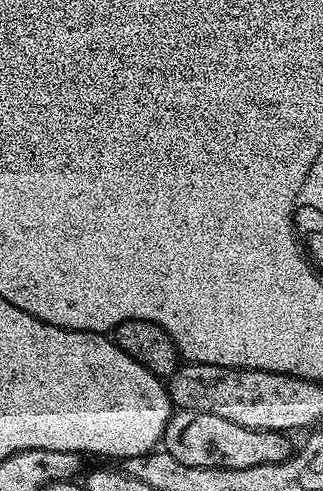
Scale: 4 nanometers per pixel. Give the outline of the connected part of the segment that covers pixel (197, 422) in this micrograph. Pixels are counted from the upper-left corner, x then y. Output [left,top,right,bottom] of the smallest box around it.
[162,410,292,470]

